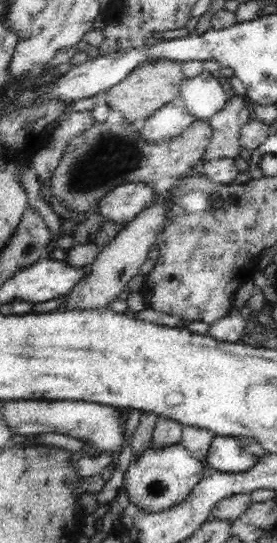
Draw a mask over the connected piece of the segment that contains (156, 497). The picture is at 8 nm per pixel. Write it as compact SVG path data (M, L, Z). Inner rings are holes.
M153 440L151 445L145 450L145 452L142 452L141 454L137 456L133 456L133 460L130 462L128 469L124 473L123 482L121 485L121 488L125 490L128 493L128 497L130 498L131 504L135 504L138 508L141 508L143 511L146 512L164 512L167 510L170 510L171 508L174 508L175 506L178 506L181 504L181 502L184 502L184 500L189 496L190 492L193 490L193 487L201 480L201 477L203 476L204 470L206 469L206 466L199 462L199 459L195 457L193 454L189 452L187 448L181 442L178 444L173 444L173 446L167 446L166 448L157 449L155 445L153 445Z

